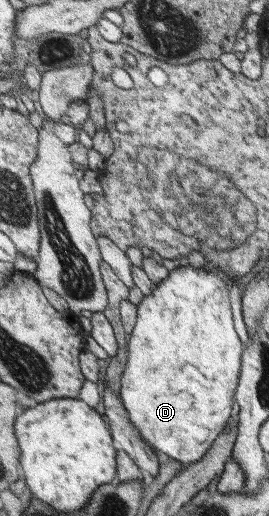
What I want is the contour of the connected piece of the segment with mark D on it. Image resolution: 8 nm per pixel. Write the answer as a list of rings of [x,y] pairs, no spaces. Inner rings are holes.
[[[201,267],[175,268],[169,277],[138,305],[135,329],[129,338],[129,362],[121,379],[121,399],[135,427],[155,450],[187,465],[206,457],[231,419],[233,399],[242,381],[243,341],[233,323],[231,293],[227,281]]]

